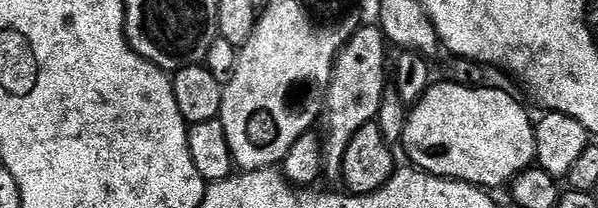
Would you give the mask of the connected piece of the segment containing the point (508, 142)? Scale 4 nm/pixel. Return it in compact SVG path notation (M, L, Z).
M444 81L429 85L428 90L422 95L422 99L416 105L411 106L408 114L408 122L404 128L402 149L408 152L408 157L413 166L432 173L435 177L448 177L452 181L465 181L471 185L479 185L485 191L496 191L499 185L507 186L514 178L526 169L533 168L536 159L536 126L533 118L528 118L528 113L507 93L504 89L471 89L468 85L455 85L452 81Z

